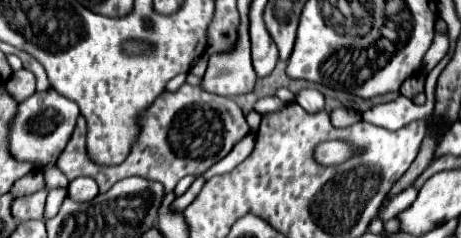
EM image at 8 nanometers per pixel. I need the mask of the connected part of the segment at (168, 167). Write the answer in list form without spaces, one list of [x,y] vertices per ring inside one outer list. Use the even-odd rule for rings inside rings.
[[[181,85],[179,91],[175,93],[163,93],[159,95],[141,115],[139,115],[139,135],[135,143],[131,145],[129,157],[121,165],[113,167],[103,167],[95,165],[85,147],[85,135],[87,135],[87,125],[83,117],[79,117],[75,131],[63,149],[63,153],[57,159],[57,167],[67,175],[69,181],[75,177],[87,175],[93,177],[99,185],[99,191],[105,193],[109,191],[115,181],[139,175],[149,181],[159,181],[165,187],[165,195],[175,189],[179,179],[193,175],[199,177],[203,175],[211,165],[221,161],[237,141],[241,141],[249,133],[249,125],[245,121],[243,111],[237,107],[237,103],[229,97],[219,97],[211,95],[207,91],[201,91],[199,87],[191,85]]]

